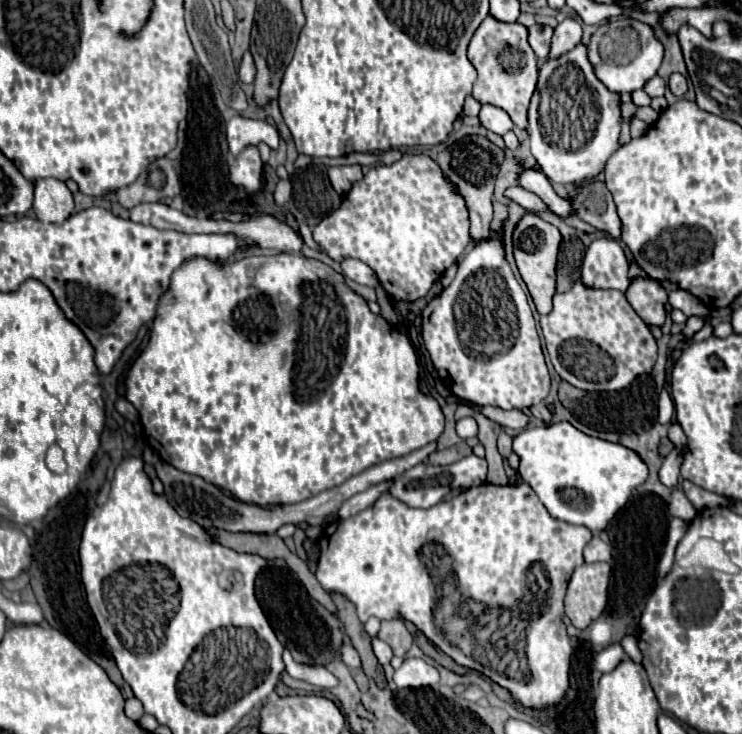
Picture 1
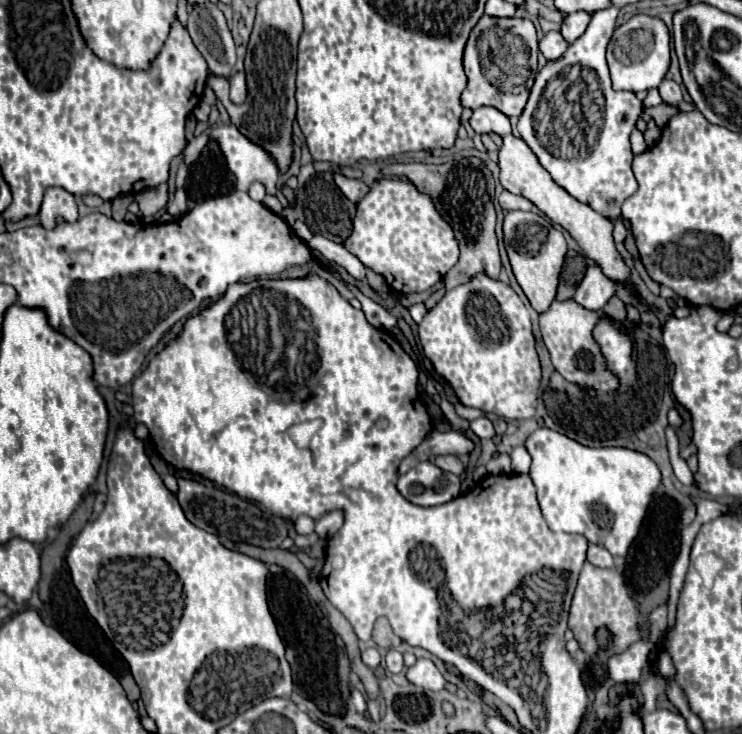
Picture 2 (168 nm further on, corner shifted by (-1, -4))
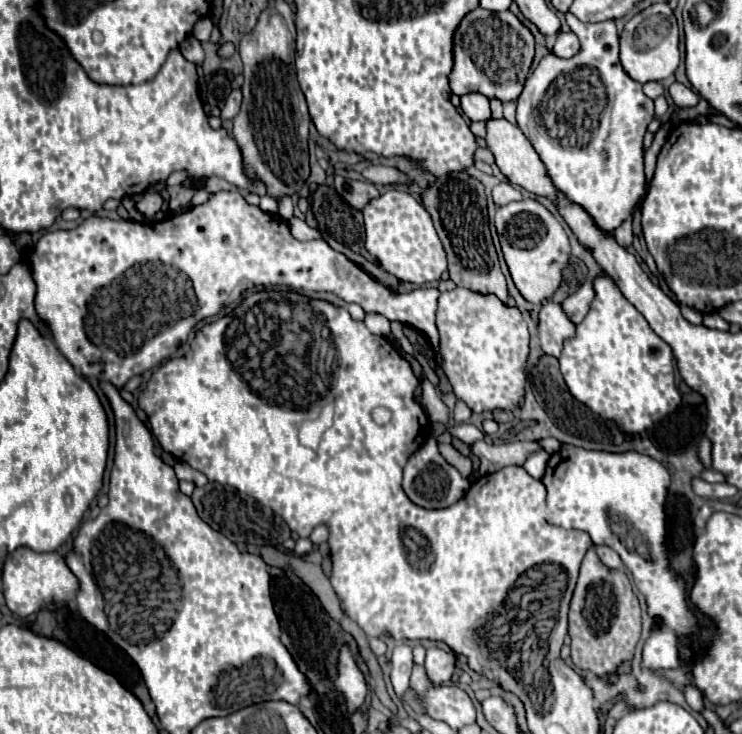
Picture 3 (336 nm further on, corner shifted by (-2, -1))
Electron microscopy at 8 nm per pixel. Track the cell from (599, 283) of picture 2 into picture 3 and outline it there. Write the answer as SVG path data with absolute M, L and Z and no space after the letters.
M585 281L579 291L575 291L573 295L569 295L561 307L565 311L565 315L569 317L571 323L579 325L583 319L585 319L585 313L589 311L589 301L593 301L593 287L591 287L591 281Z

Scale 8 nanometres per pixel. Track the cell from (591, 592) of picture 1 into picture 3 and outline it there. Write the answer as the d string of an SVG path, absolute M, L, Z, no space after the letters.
M593 545L581 563L579 581L569 609L571 659L575 667L593 671L597 677L609 677L621 663L633 659L639 635L641 609L629 577L619 569L609 569L603 565Z

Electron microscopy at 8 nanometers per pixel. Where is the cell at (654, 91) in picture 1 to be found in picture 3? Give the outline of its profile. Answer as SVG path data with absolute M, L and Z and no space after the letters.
M673 83L669 87L669 93L677 107L695 107L699 103L699 95L681 83Z

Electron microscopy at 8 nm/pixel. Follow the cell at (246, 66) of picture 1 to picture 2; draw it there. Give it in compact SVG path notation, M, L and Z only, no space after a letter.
M236 72L230 80L230 100L234 104L242 104L246 100L246 74Z

